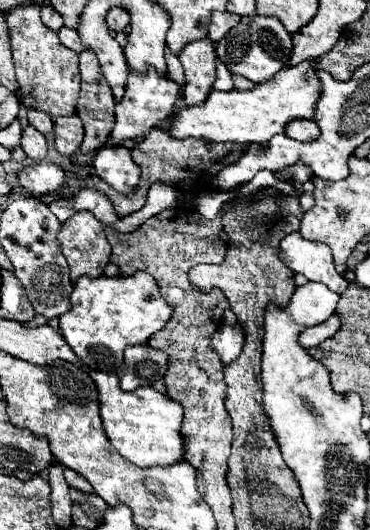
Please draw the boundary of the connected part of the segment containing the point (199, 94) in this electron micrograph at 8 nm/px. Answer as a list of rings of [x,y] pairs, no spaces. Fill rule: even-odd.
[[[209,38],[191,42],[181,50],[179,58],[185,70],[183,102],[187,106],[203,104],[209,92],[213,90],[213,82],[215,82],[217,56],[215,56],[213,42]]]

